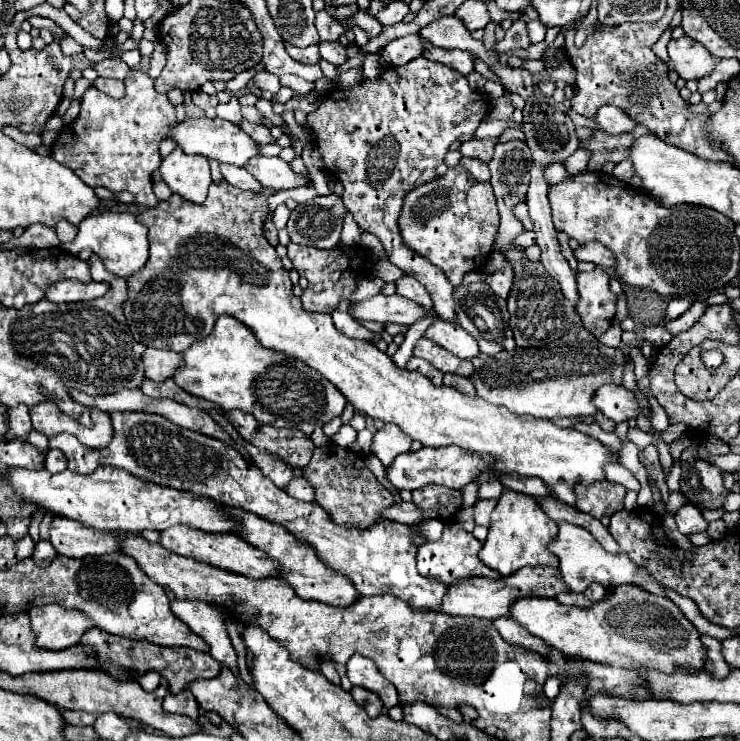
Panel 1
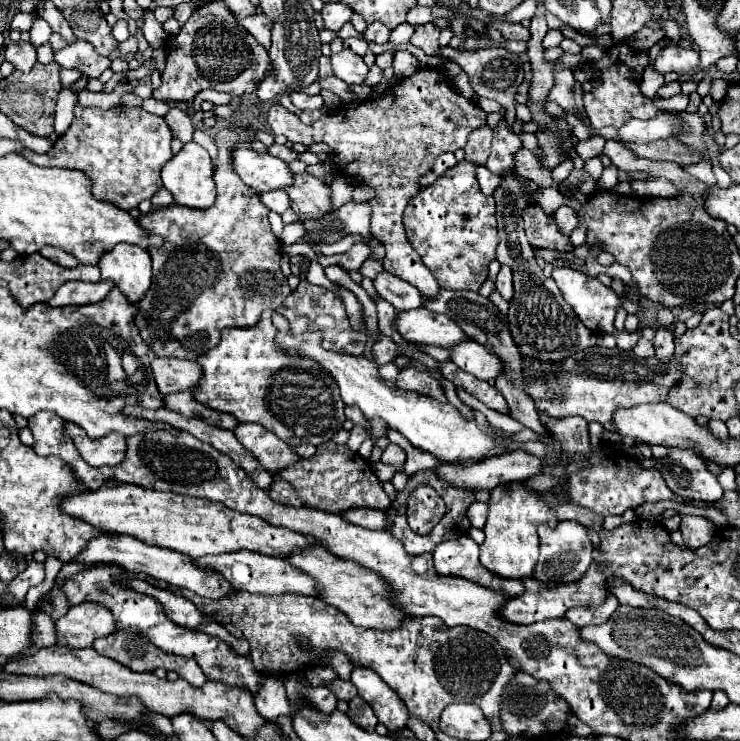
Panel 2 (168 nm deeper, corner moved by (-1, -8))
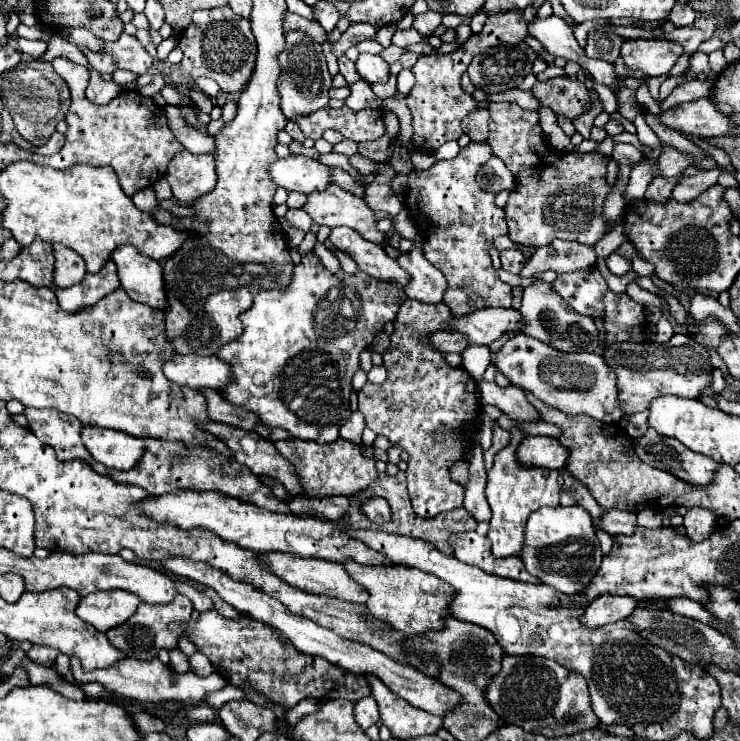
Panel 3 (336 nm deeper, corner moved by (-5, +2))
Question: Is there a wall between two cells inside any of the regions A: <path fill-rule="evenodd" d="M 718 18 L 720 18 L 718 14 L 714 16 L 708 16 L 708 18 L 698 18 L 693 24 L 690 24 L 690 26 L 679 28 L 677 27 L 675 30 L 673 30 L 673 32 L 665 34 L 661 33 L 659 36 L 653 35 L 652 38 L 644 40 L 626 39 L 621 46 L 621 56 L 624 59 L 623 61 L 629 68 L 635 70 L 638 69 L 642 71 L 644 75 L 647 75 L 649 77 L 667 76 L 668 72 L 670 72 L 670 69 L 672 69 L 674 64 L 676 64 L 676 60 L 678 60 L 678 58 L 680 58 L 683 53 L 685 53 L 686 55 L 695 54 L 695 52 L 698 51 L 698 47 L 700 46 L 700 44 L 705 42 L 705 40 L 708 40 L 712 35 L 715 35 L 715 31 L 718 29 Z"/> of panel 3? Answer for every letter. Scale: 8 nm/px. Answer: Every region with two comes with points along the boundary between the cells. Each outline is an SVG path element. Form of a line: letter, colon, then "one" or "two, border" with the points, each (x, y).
A: two, border (652, 38), (675, 41), (682, 47), (684, 52)

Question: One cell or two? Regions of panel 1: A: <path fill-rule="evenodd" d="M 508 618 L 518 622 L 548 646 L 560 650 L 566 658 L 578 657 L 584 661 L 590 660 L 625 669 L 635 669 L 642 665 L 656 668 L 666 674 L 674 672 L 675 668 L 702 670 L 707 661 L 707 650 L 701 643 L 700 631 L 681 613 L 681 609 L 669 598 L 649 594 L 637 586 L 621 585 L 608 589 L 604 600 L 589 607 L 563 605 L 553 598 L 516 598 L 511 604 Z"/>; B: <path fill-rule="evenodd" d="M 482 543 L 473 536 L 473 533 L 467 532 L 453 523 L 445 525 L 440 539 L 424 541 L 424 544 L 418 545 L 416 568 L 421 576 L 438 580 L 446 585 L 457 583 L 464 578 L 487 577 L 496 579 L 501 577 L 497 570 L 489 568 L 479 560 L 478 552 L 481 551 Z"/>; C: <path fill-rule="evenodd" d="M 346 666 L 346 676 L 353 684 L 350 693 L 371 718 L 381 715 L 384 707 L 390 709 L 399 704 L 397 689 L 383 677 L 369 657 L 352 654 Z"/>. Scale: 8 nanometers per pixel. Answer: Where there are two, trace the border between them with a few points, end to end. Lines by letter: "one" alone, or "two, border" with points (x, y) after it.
A: one
B: one
C: two, border (353, 686), (358, 685), (369, 689), (379, 698), (384, 706)

